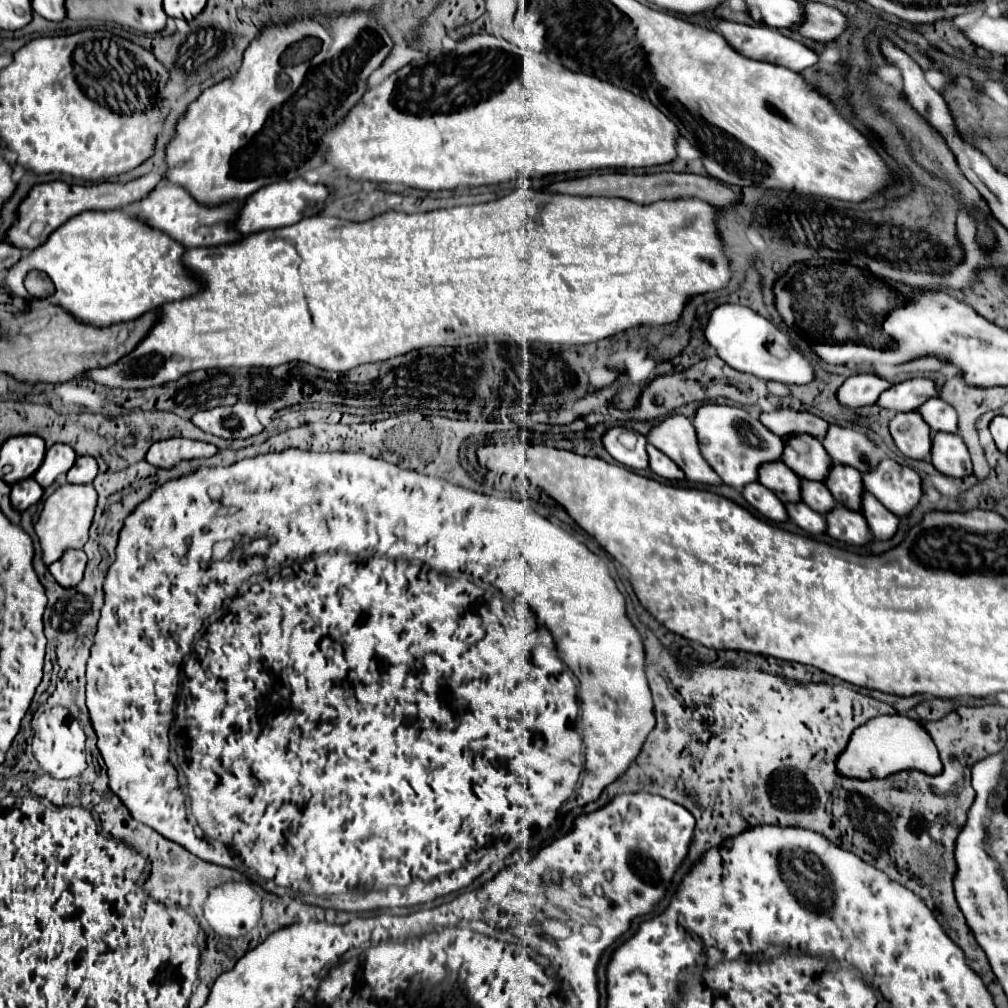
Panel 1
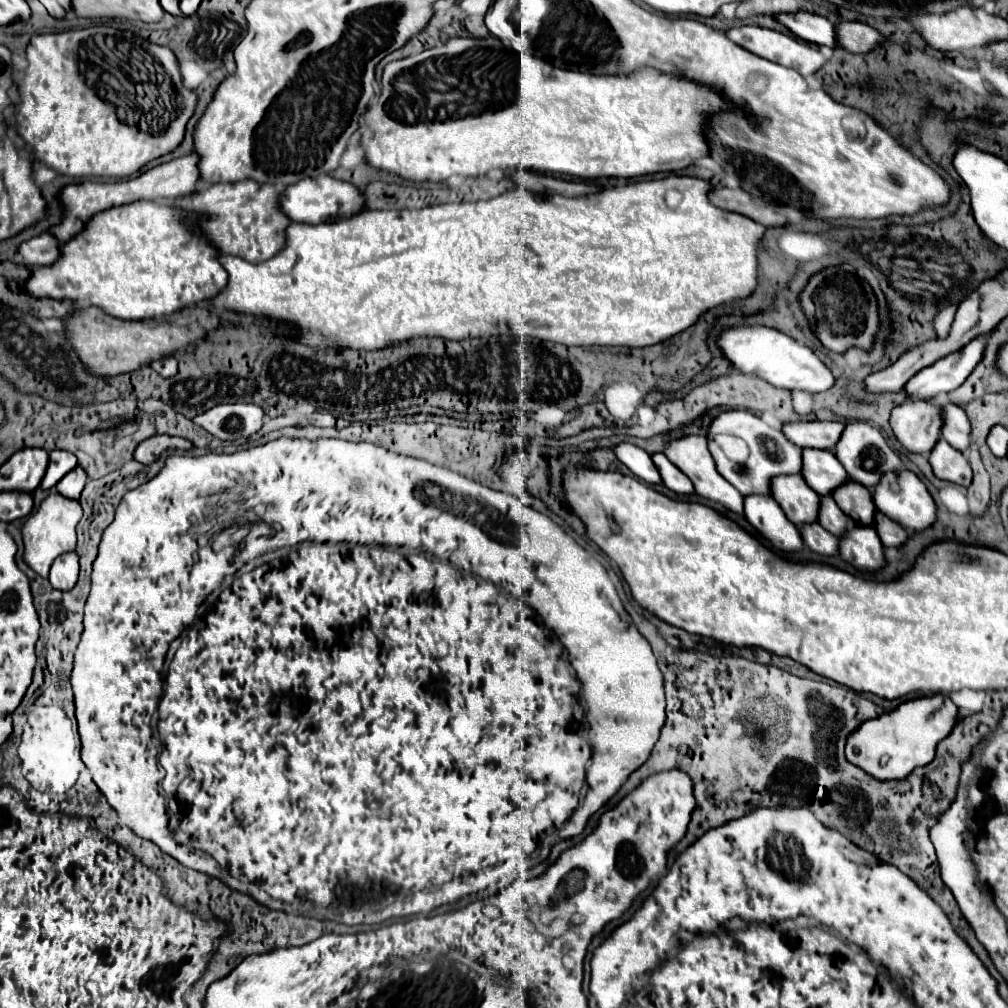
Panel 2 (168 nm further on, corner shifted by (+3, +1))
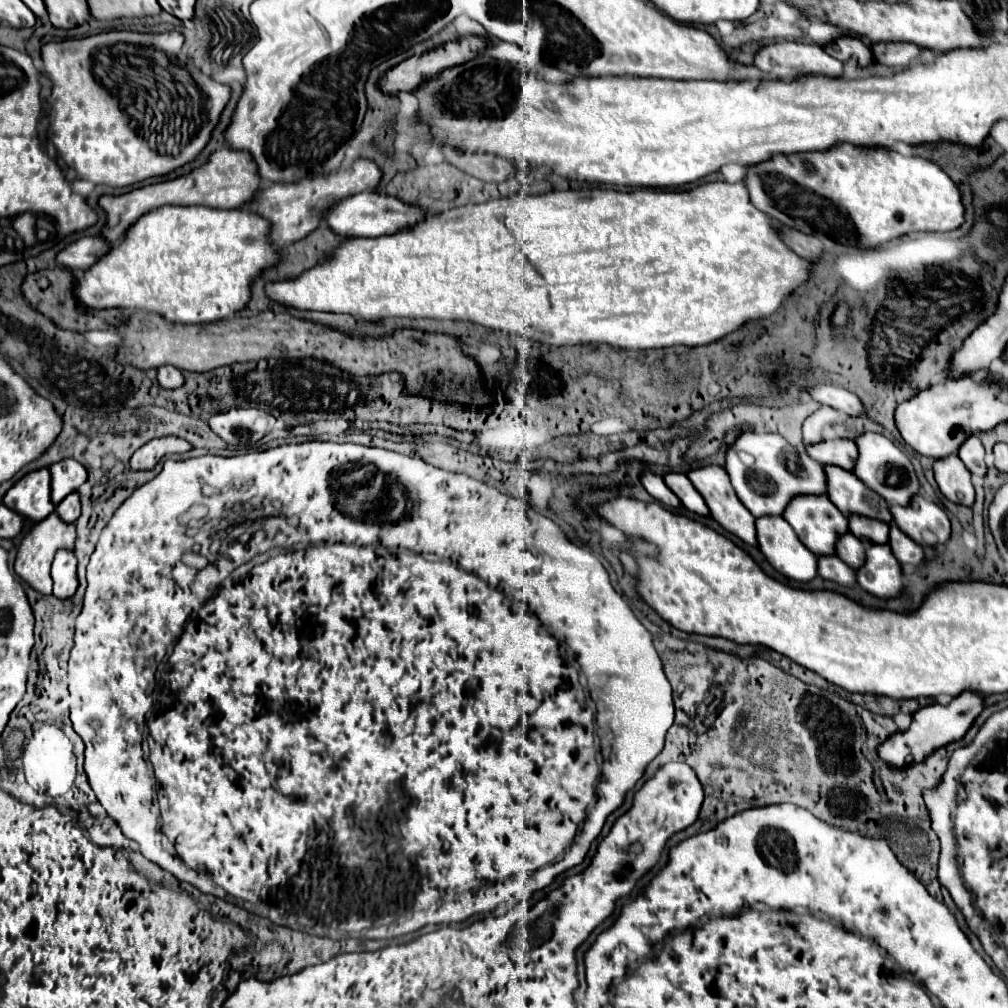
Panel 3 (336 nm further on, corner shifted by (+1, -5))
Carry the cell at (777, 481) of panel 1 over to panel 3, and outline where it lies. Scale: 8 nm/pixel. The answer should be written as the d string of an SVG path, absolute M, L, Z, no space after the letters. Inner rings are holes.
M814 494L794 496L788 502L782 516L786 518L786 522L790 522L790 526L802 540L802 544L806 544L806 548L812 550L816 556L834 554L834 540L838 540L838 536L848 530L846 514L842 514L838 508L834 508L834 504L830 504L830 500L826 496L814 496Z

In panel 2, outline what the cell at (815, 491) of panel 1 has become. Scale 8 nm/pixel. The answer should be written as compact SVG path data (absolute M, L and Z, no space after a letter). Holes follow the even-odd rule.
M832 496L822 498L818 522L820 522L820 526L824 526L824 530L834 534L836 538L840 538L840 534L844 534L844 530L850 528L848 516L836 506L836 502L832 502Z

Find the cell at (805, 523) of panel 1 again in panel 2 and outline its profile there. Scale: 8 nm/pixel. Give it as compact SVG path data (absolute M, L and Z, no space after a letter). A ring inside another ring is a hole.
M806 524L800 528L804 544L820 556L838 556L838 540L820 524Z

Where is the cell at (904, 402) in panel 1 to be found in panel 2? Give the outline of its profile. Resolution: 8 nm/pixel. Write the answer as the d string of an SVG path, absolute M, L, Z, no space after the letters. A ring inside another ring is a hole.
M974 338L964 348L936 360L932 366L920 370L908 384L906 390L914 398L926 398L932 400L936 396L942 396L954 388L958 388L970 372L976 368L976 364L984 358L986 344L980 338Z

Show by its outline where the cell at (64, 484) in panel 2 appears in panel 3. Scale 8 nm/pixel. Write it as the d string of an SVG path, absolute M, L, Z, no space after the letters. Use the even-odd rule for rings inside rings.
M70 492L58 506L56 512L60 514L60 518L64 522L76 522L80 516L80 494L78 492Z

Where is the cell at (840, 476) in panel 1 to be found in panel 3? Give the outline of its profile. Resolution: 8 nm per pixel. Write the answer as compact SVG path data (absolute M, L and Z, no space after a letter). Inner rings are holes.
M850 514L848 526L850 526L850 532L854 532L854 536L864 540L864 544L886 544L888 524L884 524L882 520L860 516L860 514Z

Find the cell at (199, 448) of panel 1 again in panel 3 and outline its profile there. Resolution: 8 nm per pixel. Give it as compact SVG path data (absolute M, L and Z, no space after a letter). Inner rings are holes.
M164 436L164 438L156 438L150 440L148 444L144 444L142 448L138 448L130 460L130 468L132 470L150 470L158 464L160 458L164 458L166 454L176 454L176 452L188 452L192 446L178 438L178 436Z

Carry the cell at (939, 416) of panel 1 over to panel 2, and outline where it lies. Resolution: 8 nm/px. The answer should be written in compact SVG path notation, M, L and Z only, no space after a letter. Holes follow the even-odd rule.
M946 404L944 408L942 438L956 450L964 452L970 446L970 420L966 412L956 404Z

